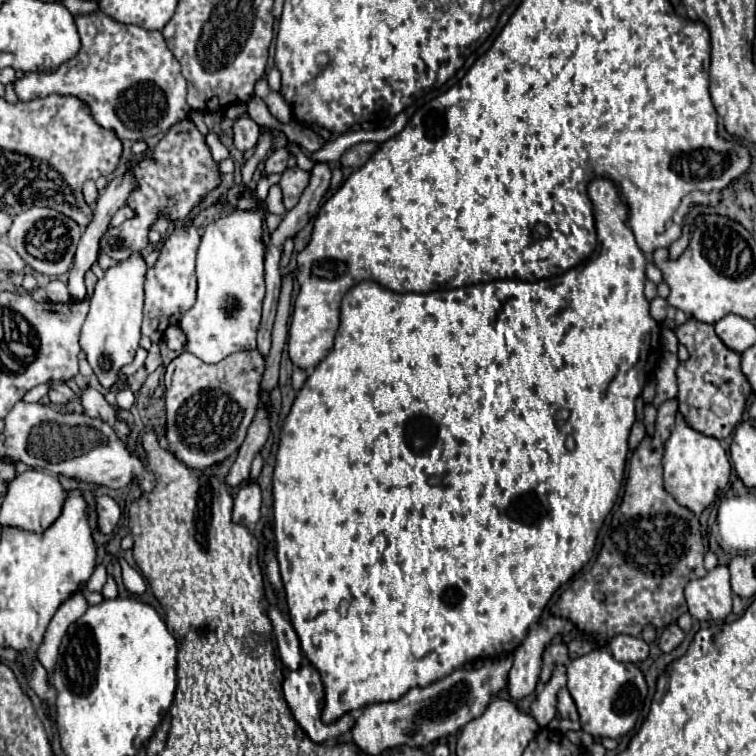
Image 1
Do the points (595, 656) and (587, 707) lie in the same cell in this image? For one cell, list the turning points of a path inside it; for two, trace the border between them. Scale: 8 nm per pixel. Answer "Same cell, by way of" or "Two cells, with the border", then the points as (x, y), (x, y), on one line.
Same cell, by way of (596, 682)

